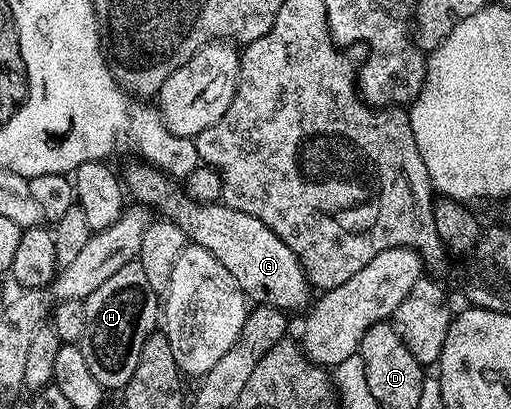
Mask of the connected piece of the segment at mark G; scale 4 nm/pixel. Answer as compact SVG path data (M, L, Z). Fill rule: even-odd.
M145 161L134 162L138 163L132 164L126 175L124 171L124 187L129 198L131 195L135 204L155 212L163 211L166 214L163 216L175 223L193 246L208 249L208 253L212 253L212 257L216 257L216 261L236 277L236 285L240 285L251 304L293 313L301 312L311 302L312 288L301 261L288 245L284 245L284 241L280 241L280 237L276 237L276 233L272 233L272 229L268 229L268 225L264 225L264 221L232 209L221 201L197 203L185 190L174 191L171 176Z

